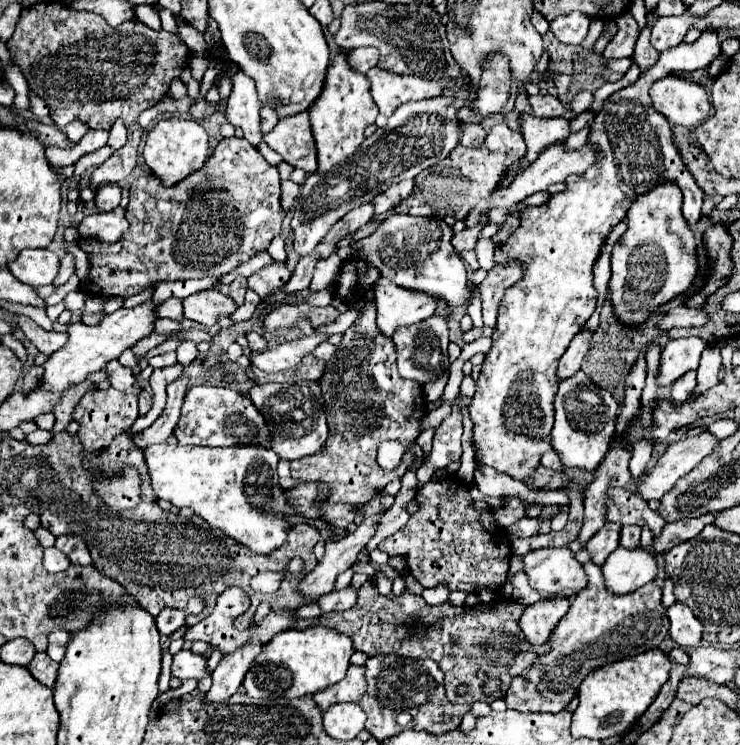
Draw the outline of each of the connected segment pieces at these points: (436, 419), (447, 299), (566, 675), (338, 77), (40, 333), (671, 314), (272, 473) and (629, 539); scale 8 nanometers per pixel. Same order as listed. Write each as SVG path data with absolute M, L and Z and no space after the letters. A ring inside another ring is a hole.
M449 400L449 402L444 402L437 409L429 411L421 421L422 431L428 428L438 428L444 418L451 412L454 401Z
M389 216L371 236L359 240L355 244L355 252L359 256L365 256L369 264L381 270L381 276L411 290L419 290L425 294L431 294L439 302L445 302L445 308L455 310L463 308L467 300L475 292L475 284L467 278L467 268L465 262L459 258L455 248L451 248L451 228L445 222L439 222L439 218L423 218L423 216Z
M593 562L585 564L585 574L589 578L587 586L575 596L571 598L571 608L569 612L563 616L563 620L559 622L559 626L553 630L551 634L551 652L547 656L541 656L523 676L513 678L511 688L507 690L505 702L511 710L519 710L519 712L559 712L563 708L567 708L567 704L571 702L573 694L577 692L583 676L607 662L615 662L615 660L623 660L629 656L637 656L641 652L653 650L657 648L665 636L669 634L669 618L665 614L665 606L661 602L661 588L655 582L649 582L647 586L641 586L639 590L631 592L631 594L611 594L605 588L603 582L603 572L601 566L595 566Z
M337 54L333 64L327 70L327 78L323 84L323 90L319 98L311 104L309 120L313 126L313 138L317 144L317 160L319 168L317 172L323 174L343 162L343 158L351 158L355 150L365 140L365 128L375 124L379 110L369 94L369 80L363 74L357 74L349 68L343 54Z
M17 316L11 320L17 328L21 328L25 332L25 338L29 342L33 342L43 354L53 354L59 348L63 348L69 340L67 332L55 332L55 330L43 330L41 326L37 326L31 318L27 316Z
M685 305L671 308L656 326L659 330L669 331L672 328L680 327L700 327L709 321L706 311L702 308L693 309Z
M167 442L149 446L145 450L145 462L149 466L151 484L157 498L169 500L175 508L191 508L197 516L201 516L211 528L219 528L229 538L247 546L255 554L271 554L281 548L287 540L287 534L293 524L289 524L287 516L297 516L293 504L285 496L285 490L279 484L277 476L277 456L271 448L263 446L233 446L233 448L207 448L207 446L171 446Z
M623 526L621 528L621 546L623 548L637 548L639 546L639 536L641 536L641 528L639 526Z

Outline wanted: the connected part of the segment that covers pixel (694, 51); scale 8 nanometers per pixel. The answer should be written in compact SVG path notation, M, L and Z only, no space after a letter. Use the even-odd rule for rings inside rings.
M707 28L701 32L701 36L693 44L681 42L679 46L675 46L671 50L661 52L657 64L653 64L653 68L651 68L651 84L665 78L667 74L671 74L673 68L679 72L693 72L699 68L707 68L711 64L711 60L719 54L721 54L721 50L719 50L717 32Z

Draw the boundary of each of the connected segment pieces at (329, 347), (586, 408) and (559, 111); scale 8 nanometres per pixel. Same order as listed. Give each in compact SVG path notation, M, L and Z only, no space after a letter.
M323 342L323 344L319 344L319 346L313 350L313 356L323 358L323 360L331 360L331 356L335 356L335 352L337 352L337 346L335 346L335 344Z
M583 370L575 372L571 378L565 378L555 396L555 424L551 430L553 450L559 452L563 466L595 470L609 450L617 416L619 404L615 402L615 396L595 386Z
M551 94L527 96L527 100L531 106L531 116L537 116L537 118L559 118L567 112L567 108L559 102L559 98Z

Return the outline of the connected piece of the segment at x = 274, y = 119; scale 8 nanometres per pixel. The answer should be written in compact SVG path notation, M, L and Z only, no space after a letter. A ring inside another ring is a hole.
M265 104L263 108L261 108L261 131L269 132L269 130L273 130L273 126L279 122L279 116L275 114L275 108L273 106L269 106L269 104Z

